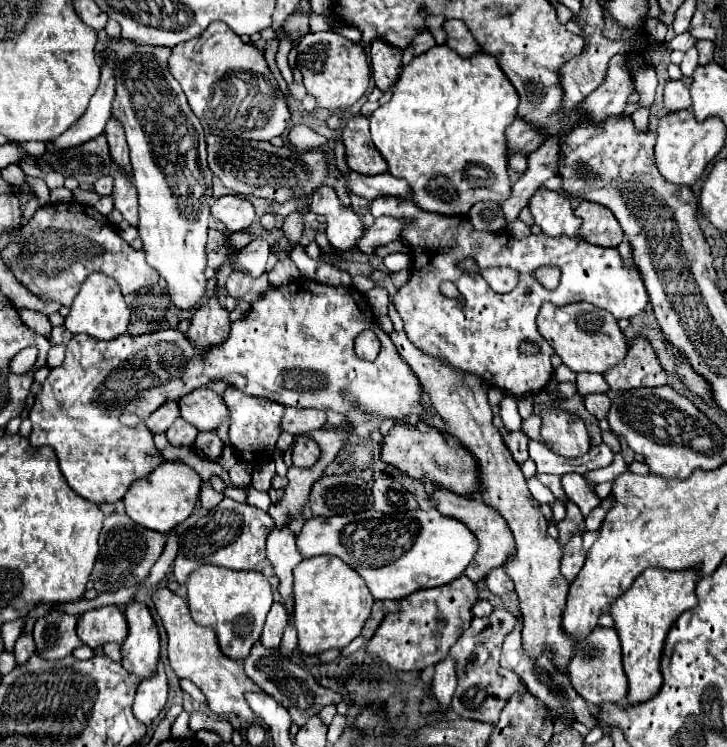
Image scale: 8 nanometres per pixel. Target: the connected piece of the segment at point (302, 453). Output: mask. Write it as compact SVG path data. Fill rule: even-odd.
M309 434L295 436L291 456L293 456L293 464L299 466L299 468L309 468L309 466L313 466L313 464L319 460L317 442L315 442Z

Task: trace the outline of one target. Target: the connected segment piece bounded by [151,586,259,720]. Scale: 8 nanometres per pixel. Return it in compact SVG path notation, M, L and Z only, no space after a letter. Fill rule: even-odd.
M161 586L153 592L151 596L157 614L161 616L161 622L167 630L169 636L169 664L173 668L173 672L177 674L177 678L189 678L205 696L207 696L207 704L211 708L211 712L219 714L219 716L229 716L229 714L237 714L241 718L247 720L255 720L255 714L251 712L251 708L245 702L245 692L257 692L259 686L253 684L245 672L243 672L243 662L231 660L227 656L223 656L223 652L219 650L215 632L207 626L199 626L197 622L193 622L191 614L189 614L189 606L185 602L185 598L181 598L179 594L173 594L169 588Z

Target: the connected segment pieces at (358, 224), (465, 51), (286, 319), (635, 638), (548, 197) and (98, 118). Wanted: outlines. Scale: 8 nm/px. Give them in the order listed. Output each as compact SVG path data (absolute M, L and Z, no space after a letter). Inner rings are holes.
M331 186L319 188L311 198L311 212L317 212L327 220L327 240L337 252L351 252L363 238L363 220L337 198Z
M445 20L443 30L447 32L447 46L453 48L461 56L471 56L479 50L479 44L475 44L475 38L467 30L467 26L461 20Z
M297 278L279 288L267 288L263 300L251 304L249 314L231 322L231 332L227 340L219 346L205 350L203 354L187 340L187 334L179 330L161 330L141 336L123 334L115 340L101 342L87 334L73 334L67 344L65 360L59 368L53 368L47 380L41 386L41 392L35 396L35 404L31 408L29 420L33 422L33 430L29 436L29 444L33 448L51 446L57 454L59 468L67 480L67 484L89 502L117 502L125 496L131 482L139 480L139 476L147 476L151 468L163 464L163 456L153 446L153 434L143 426L129 428L119 422L125 408L159 408L167 400L177 400L209 382L223 380L229 386L239 388L249 396L269 398L283 406L297 408L331 408L335 412L345 414L351 406L359 406L367 412L375 412L383 418L391 418L393 422L405 422L407 416L421 416L423 408L419 398L423 388L419 386L411 368L403 362L403 358L395 352L395 344L391 338L379 328L371 308L367 308L365 296L349 286L329 286L317 280ZM363 330L373 330L381 342L381 352L377 360L367 362L359 360L353 352L353 340Z
M647 568L643 576L637 576L631 588L611 604L611 616L623 646L623 668L629 678L629 694L627 694L629 704L645 702L649 700L649 696L655 694L655 690L661 688L663 678L659 672L659 656L663 650L663 640L673 620L679 618L679 614L683 614L685 610L695 608L697 580L699 580L697 568L687 570Z
M537 190L531 198L529 210L533 214L535 224L541 226L541 232L549 238L569 236L581 242L579 228L583 220L575 216L571 202L563 194L551 190Z
M105 64L101 68L101 84L97 92L93 94L89 108L81 116L81 120L71 126L63 136L53 140L51 146L47 146L47 152L59 152L69 150L75 146L81 146L105 132L107 120L111 118L111 102L115 96L115 78L113 78L113 66Z

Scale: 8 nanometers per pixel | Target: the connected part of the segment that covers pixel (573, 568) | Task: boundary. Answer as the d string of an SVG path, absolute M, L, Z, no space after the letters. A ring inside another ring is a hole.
M573 534L569 542L563 546L563 560L561 560L561 574L569 580L569 584L583 568L585 558L587 558L587 552L583 550L583 538L581 534Z

